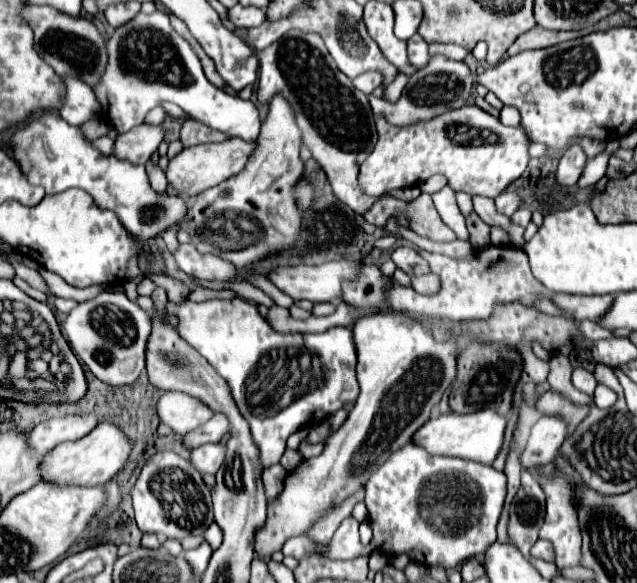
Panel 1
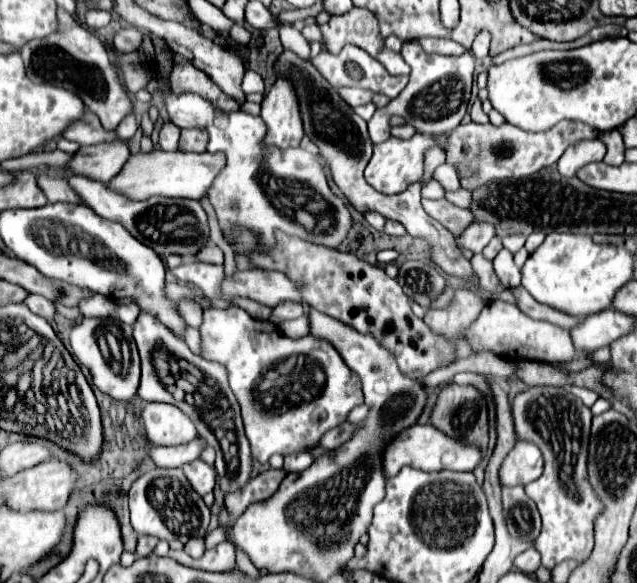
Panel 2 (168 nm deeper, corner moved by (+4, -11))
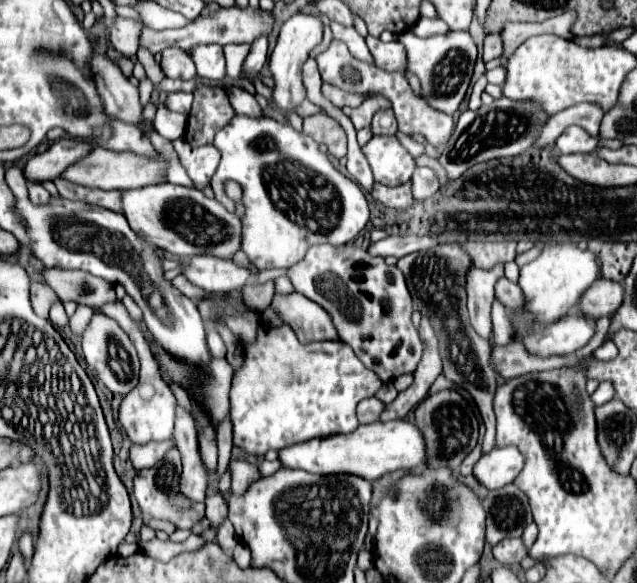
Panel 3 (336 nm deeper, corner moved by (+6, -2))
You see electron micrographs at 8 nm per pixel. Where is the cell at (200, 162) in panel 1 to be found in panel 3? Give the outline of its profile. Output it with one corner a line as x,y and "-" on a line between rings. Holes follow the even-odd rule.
100,145
92,147
88,155
66,167
66,171
62,173
62,177
74,185
96,187
96,189
122,189
122,191
158,183
164,175
166,175
166,159
162,155
158,159
142,159
134,153
118,153
104,149

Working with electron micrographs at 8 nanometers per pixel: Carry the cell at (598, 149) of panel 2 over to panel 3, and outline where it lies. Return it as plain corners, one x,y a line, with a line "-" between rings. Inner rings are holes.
570,125
556,141
556,149
560,153
592,153
596,145
598,145
598,139
588,135
578,125

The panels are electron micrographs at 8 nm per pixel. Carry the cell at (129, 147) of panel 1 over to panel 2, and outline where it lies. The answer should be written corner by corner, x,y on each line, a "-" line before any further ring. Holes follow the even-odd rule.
108,142
96,146
82,146
72,162
70,168
74,172
84,172
84,176
92,176
92,180
112,180
130,158
130,146
126,142

